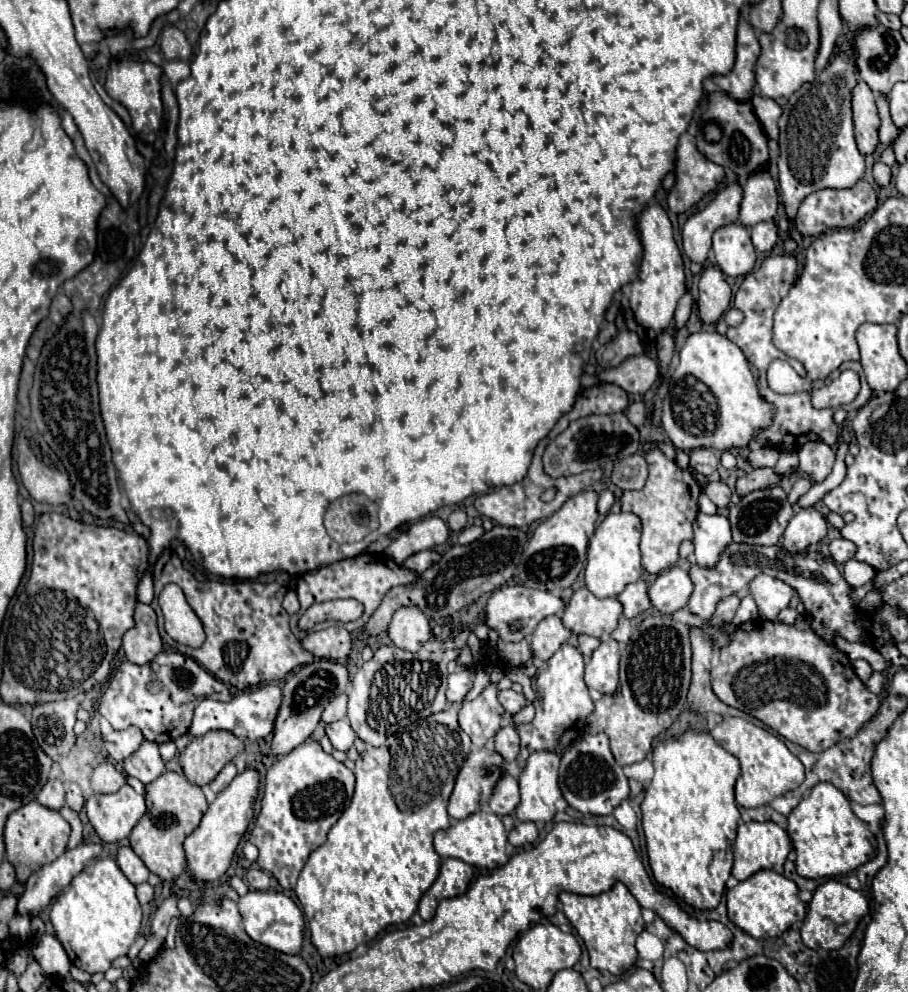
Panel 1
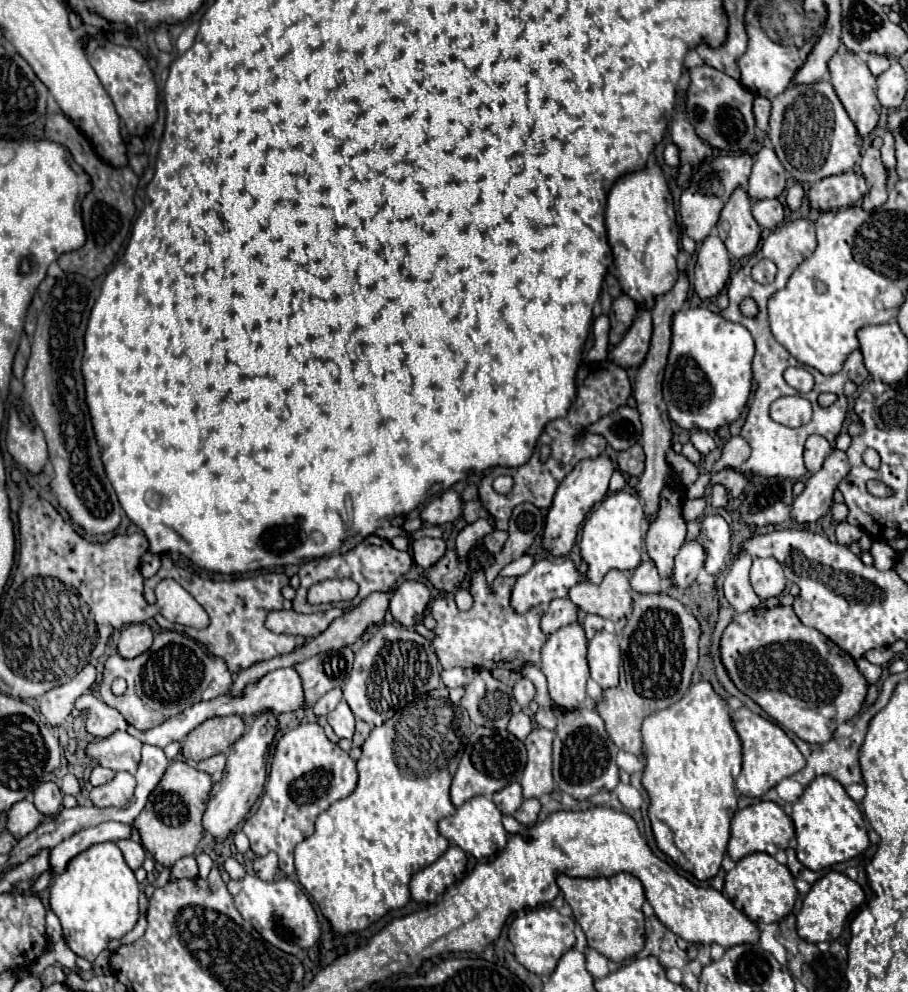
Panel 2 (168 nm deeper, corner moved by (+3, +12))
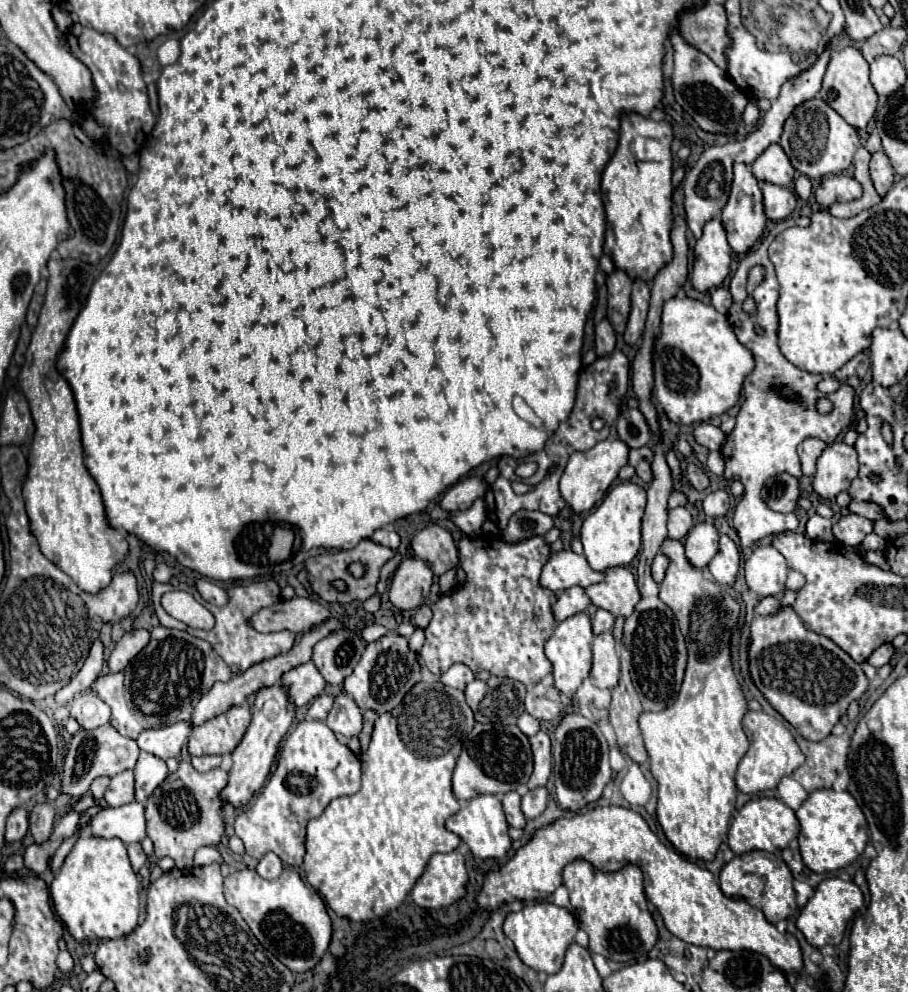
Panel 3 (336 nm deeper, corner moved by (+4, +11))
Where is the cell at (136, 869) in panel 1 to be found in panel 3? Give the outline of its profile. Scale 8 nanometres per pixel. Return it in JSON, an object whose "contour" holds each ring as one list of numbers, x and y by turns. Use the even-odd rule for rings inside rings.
{"contour":[[131,843,131,845,127,845,127,853,129,853,131,867,133,867,133,871,137,873,137,871,147,863,147,855,143,853,141,843]]}

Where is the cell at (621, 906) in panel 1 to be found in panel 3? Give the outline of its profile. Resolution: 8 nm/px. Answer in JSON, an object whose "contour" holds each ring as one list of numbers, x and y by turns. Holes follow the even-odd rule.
{"contour":[[573,861,563,869,563,885,569,891,571,907,581,929,589,935,589,951,609,961,633,963,647,955,657,941,657,927,647,909,643,893,643,873,635,865,627,865,615,873,601,873,587,861]]}

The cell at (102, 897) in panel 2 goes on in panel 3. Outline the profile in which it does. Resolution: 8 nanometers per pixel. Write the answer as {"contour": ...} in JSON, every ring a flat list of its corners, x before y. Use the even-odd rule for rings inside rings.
{"contour":[[83,833,65,857,49,891,57,917,69,935,81,943,91,943,95,937,101,941,125,937,137,927,139,881,129,865,125,843,119,839,99,839]]}

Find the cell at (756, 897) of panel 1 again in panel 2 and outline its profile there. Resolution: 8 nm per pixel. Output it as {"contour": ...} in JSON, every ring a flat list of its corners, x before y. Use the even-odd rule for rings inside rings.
{"contour":[[754,852,744,856,736,862,736,866,726,874,724,890,728,898,734,902,736,908,742,908,746,916,750,916,754,922,778,922,784,916,788,916,794,908,794,902,798,898,798,890,794,886,794,878,790,870,776,862,774,856,764,852]]}

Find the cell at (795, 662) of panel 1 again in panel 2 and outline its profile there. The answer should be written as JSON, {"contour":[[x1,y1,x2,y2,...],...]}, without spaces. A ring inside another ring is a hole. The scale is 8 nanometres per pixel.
{"contour":[[792,606,756,608,734,616,722,636,722,662,734,684,778,724,810,744,824,744,840,722,852,720,868,690,856,662,838,644,804,626]]}

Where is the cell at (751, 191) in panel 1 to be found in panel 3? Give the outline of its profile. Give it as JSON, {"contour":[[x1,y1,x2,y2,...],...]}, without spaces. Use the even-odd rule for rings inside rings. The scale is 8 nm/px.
{"contour":[[775,143,769,145,751,165,753,177,757,177,759,181,769,181,773,185,781,185,787,187,793,181,795,169,789,161,789,157,783,153,783,149]]}

